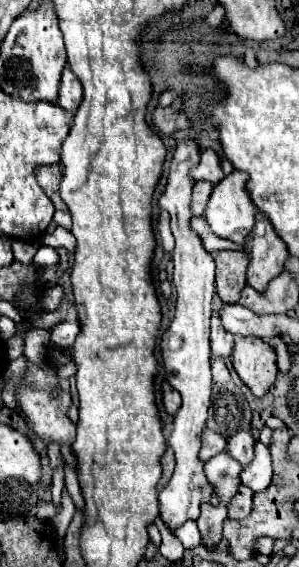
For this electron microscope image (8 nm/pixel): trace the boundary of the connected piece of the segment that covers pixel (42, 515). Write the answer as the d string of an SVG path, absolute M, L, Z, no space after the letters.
M39 499L37 503L37 517L39 519L42 519L44 521L51 521L55 515L59 513L58 507L54 505L52 501L45 502L41 499Z

